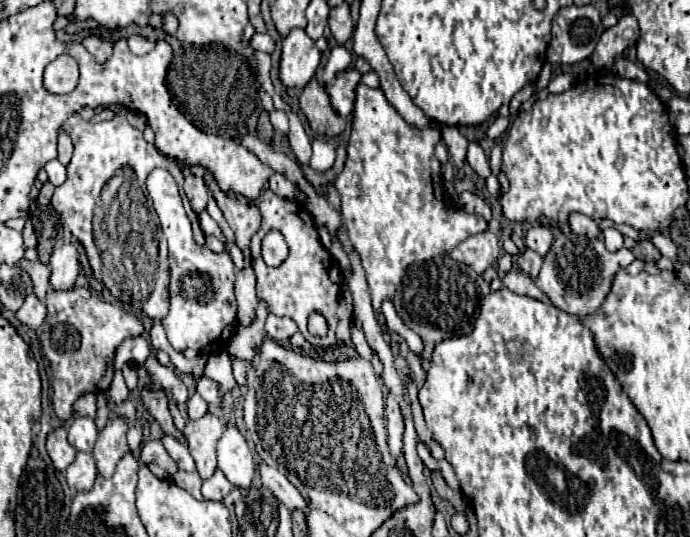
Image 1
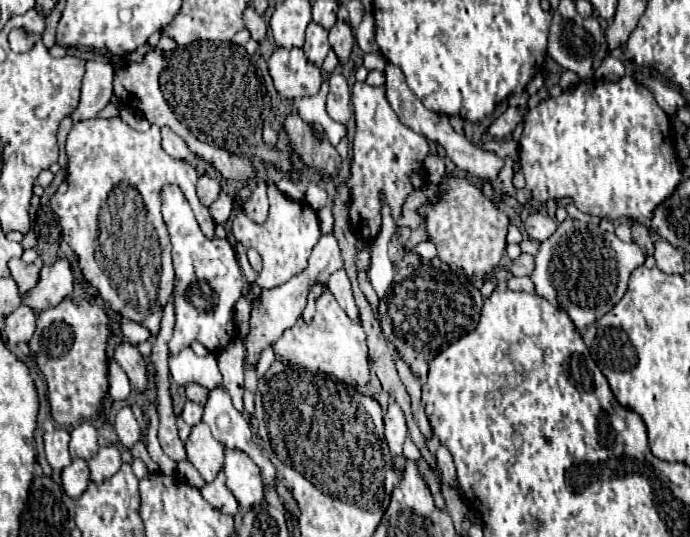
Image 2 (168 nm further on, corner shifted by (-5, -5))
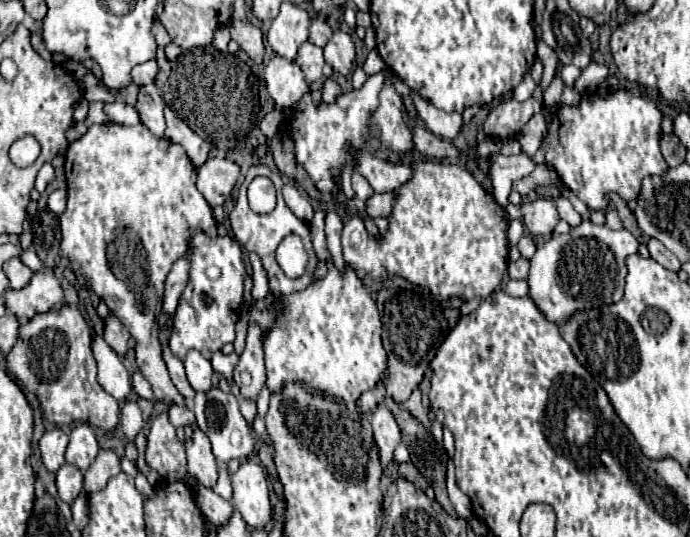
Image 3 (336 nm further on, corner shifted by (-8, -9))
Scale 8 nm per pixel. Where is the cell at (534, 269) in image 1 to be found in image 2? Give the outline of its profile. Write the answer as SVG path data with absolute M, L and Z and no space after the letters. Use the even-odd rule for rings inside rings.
M521 254L517 260L513 260L511 274L513 276L531 276L533 272L533 256L531 254Z

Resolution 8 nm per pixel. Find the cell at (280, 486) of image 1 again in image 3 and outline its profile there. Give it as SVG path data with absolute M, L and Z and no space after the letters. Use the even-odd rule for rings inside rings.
M212 388L210 392L198 392L194 398L194 412L198 426L204 434L208 434L212 442L212 452L218 462L226 464L234 458L246 458L246 454L254 452L254 434L250 424L244 420L244 416L238 410L238 400L234 394L224 392L220 388Z

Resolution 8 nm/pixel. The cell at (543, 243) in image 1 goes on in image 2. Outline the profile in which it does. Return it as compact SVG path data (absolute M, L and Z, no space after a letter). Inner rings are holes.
M535 210L535 212L531 212L531 214L527 216L527 220L523 222L523 226L525 226L525 230L529 232L529 236L531 236L533 240L543 242L543 240L547 240L547 238L555 232L557 222L555 222L547 212Z

